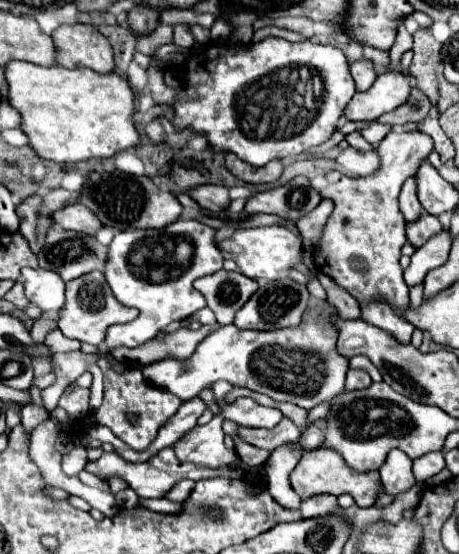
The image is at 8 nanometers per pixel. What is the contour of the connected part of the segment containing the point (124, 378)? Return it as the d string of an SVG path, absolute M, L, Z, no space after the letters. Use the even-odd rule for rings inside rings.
M106 356L100 358L98 366L104 372L104 402L98 408L98 412L94 412L92 416L88 416L86 420L82 420L86 426L76 426L74 432L86 430L90 426L96 424L104 424L108 426L122 442L126 442L130 448L134 450L146 450L158 436L158 430L176 414L176 410L182 406L182 400L166 390L160 390L156 386L152 386L150 382L144 382L140 368L136 366L128 366L122 364L122 372L114 370L110 360ZM126 414L136 414L138 422L132 424Z

